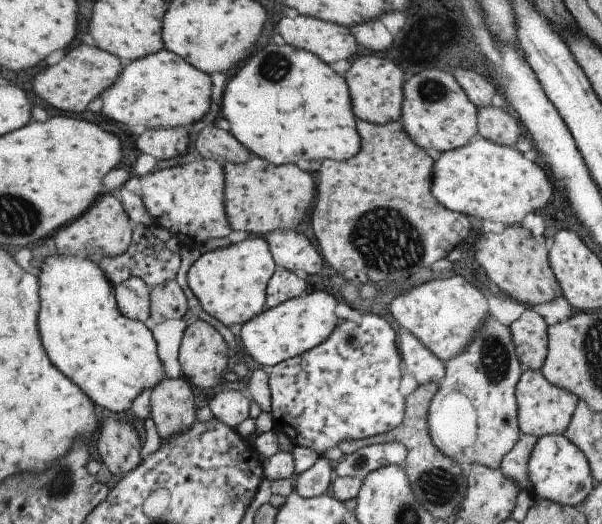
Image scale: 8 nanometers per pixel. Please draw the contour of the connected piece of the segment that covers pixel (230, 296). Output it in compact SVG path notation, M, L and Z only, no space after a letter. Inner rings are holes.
M252 236L252 239L200 254L187 271L186 285L218 327L226 328L232 323L242 325L264 310L265 287L275 266L266 240Z

